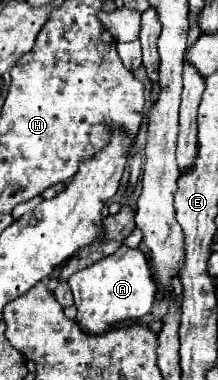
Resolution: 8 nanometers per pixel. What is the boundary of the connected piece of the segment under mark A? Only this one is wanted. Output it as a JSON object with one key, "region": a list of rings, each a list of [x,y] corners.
{"region":[[[120,246],[112,256],[88,266],[68,280],[76,306],[76,324],[88,334],[104,334],[124,320],[142,318],[150,312],[156,300],[156,284],[152,280],[152,270],[138,248]]]}

